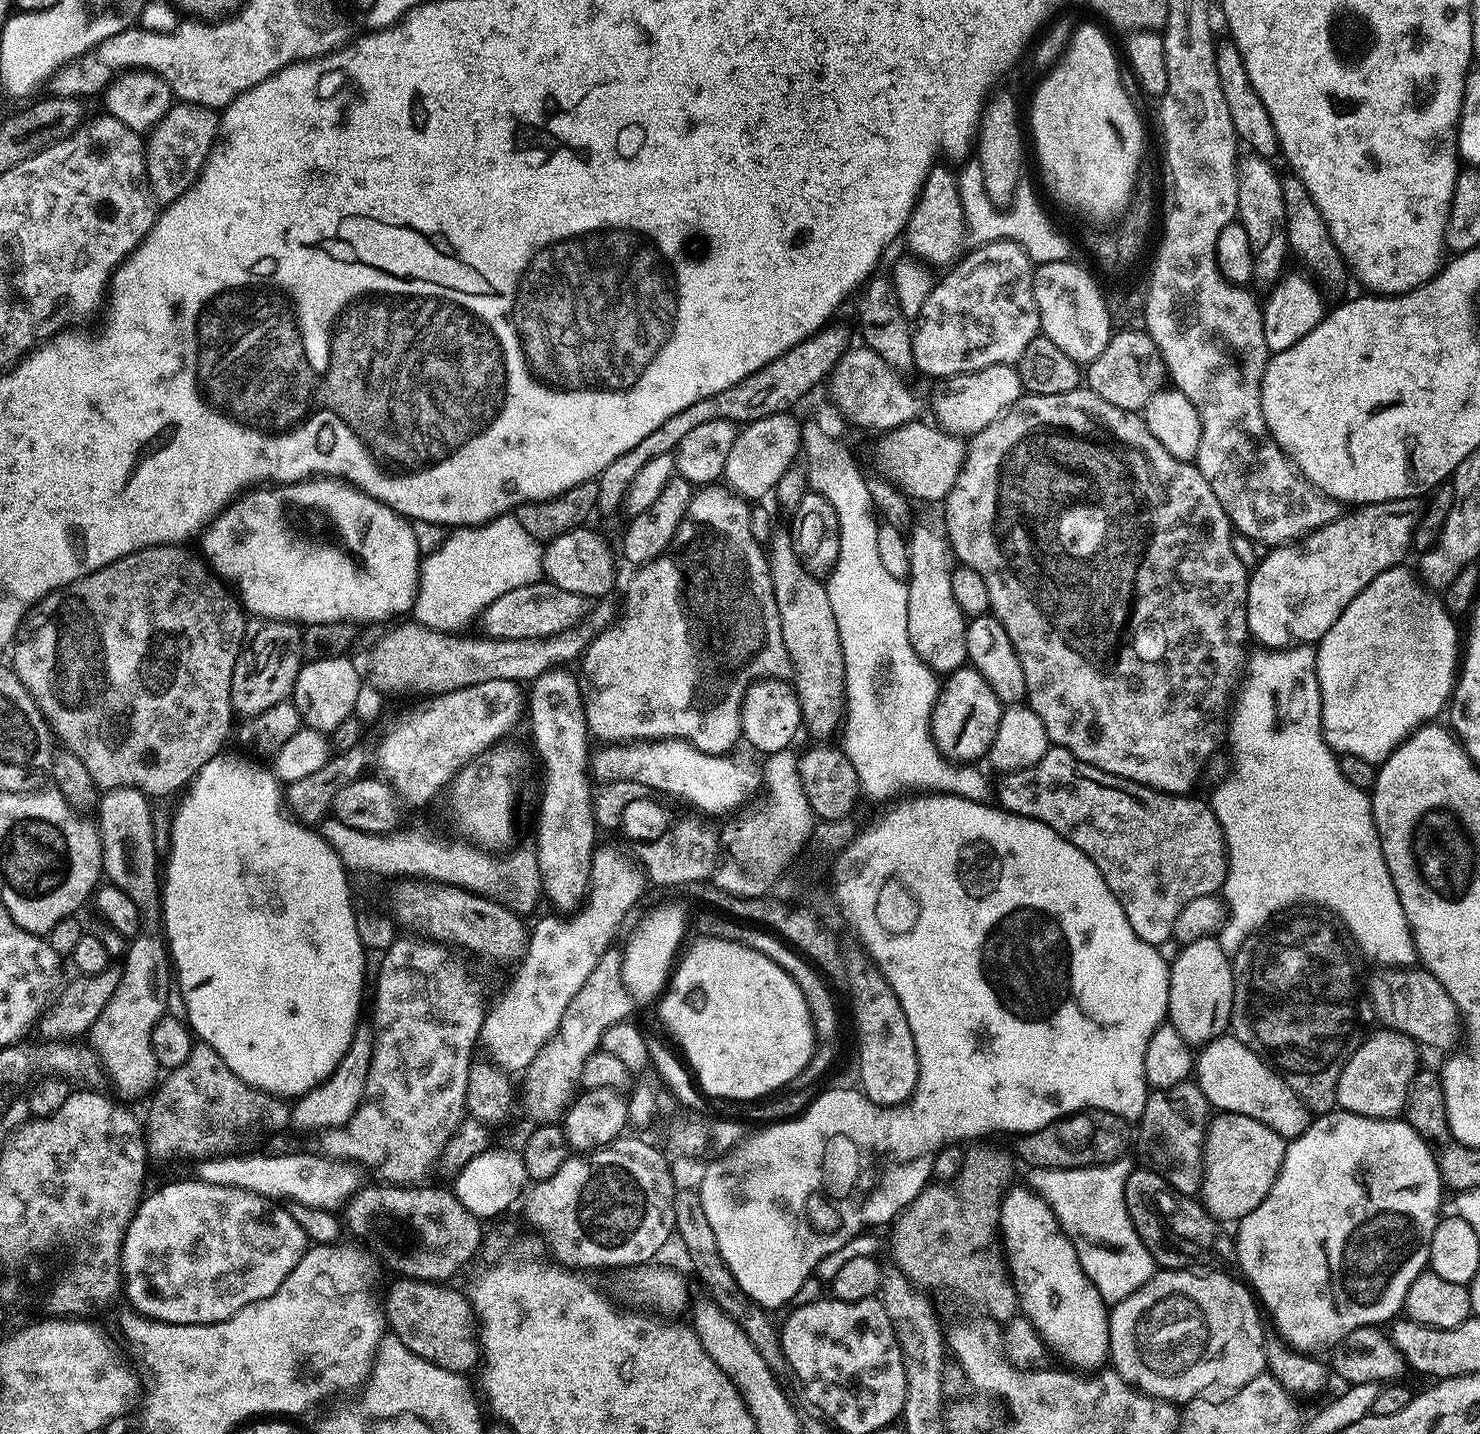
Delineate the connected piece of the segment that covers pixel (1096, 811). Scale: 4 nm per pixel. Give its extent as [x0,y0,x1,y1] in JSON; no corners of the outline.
[994,746,1228,946]

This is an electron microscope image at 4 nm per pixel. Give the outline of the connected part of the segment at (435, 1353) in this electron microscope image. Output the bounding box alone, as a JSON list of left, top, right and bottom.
[382,1279,478,1374]

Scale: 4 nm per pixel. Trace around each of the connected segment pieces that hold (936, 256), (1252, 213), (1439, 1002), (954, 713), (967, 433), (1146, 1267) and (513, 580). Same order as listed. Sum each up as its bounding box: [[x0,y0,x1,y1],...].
[[906,166,966,266],[1238,154,1290,280],[1392,970,1462,1053],[932,666,1001,762],[932,364,1022,438],[1027,1158,1158,1306],[411,514,544,634]]

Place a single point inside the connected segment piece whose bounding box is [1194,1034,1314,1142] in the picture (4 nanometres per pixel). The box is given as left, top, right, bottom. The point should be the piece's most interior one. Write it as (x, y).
(1233, 1078)

